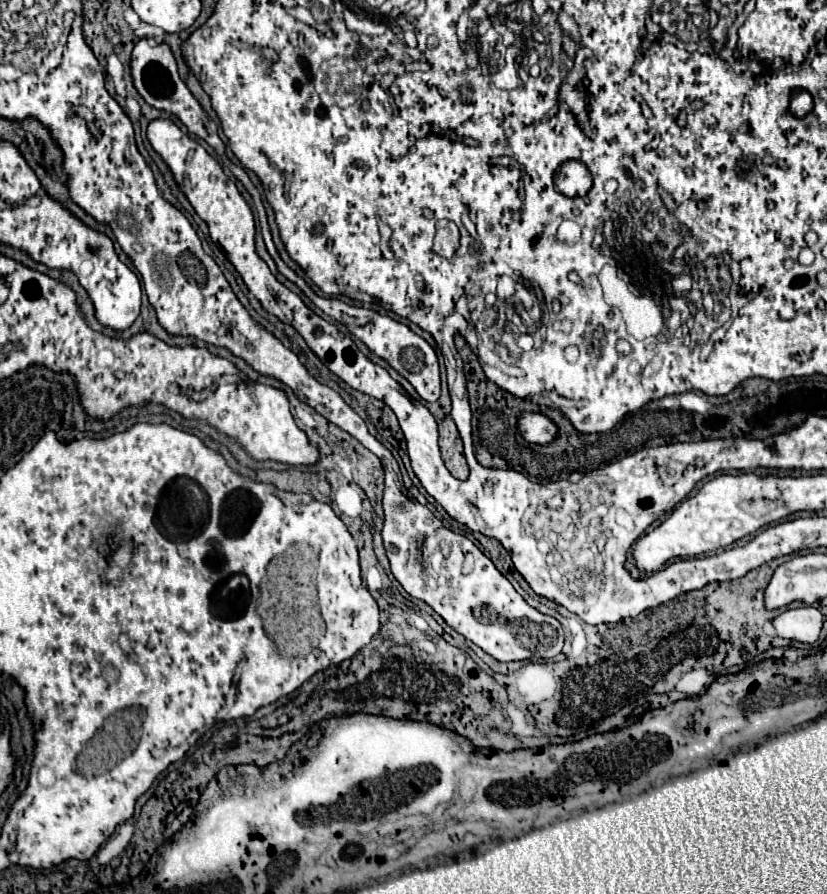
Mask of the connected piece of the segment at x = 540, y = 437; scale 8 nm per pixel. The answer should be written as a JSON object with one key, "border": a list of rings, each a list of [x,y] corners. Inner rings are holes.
{"border":[[[527,412],[519,418],[519,432],[531,444],[549,444],[555,438],[557,428],[547,416]]]}

